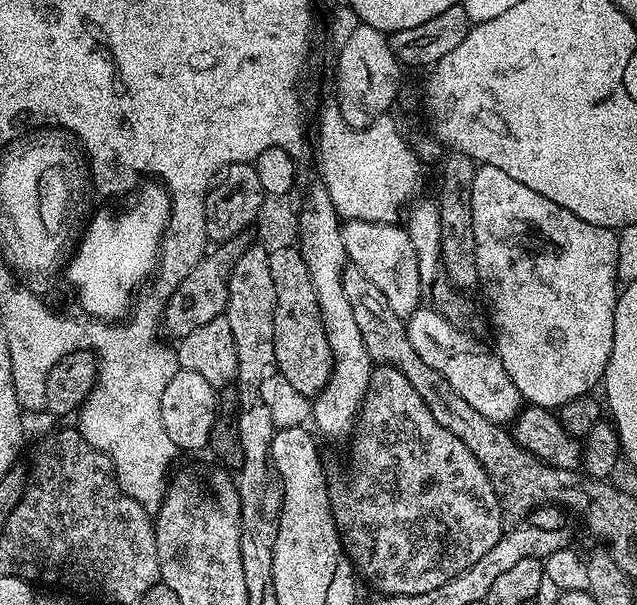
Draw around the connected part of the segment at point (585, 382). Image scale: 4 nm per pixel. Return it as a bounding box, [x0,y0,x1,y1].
[471,164,619,410]

